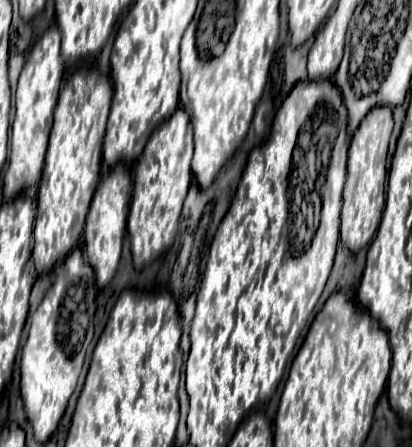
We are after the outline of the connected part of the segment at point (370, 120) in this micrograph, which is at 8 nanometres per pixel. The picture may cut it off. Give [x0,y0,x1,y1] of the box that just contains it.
[341,105,394,253]

